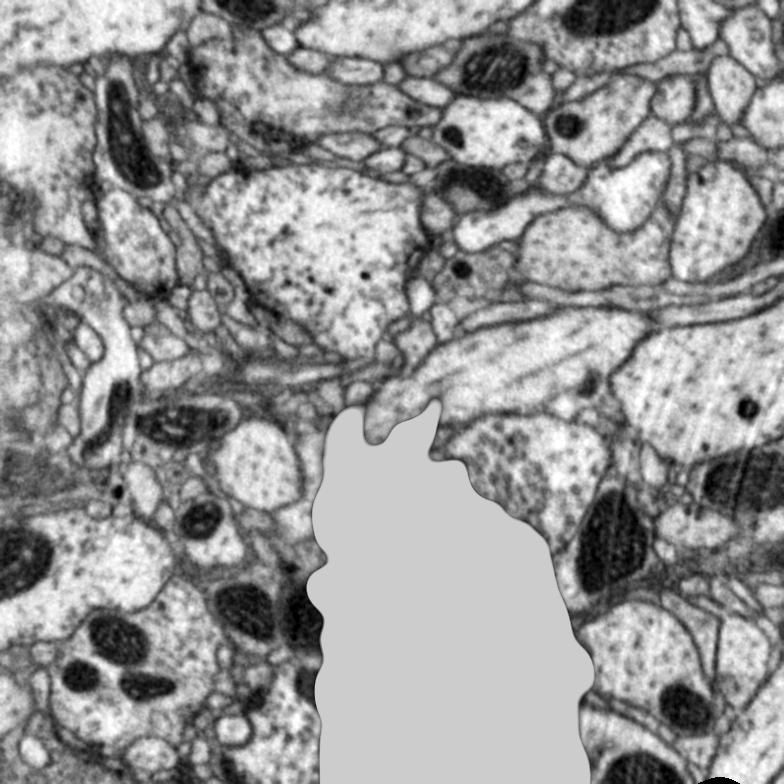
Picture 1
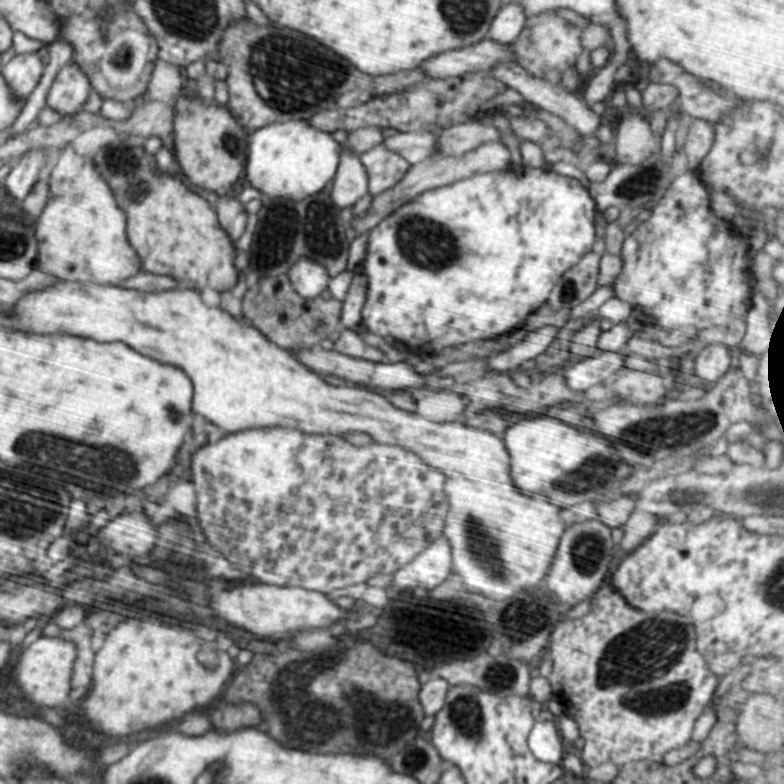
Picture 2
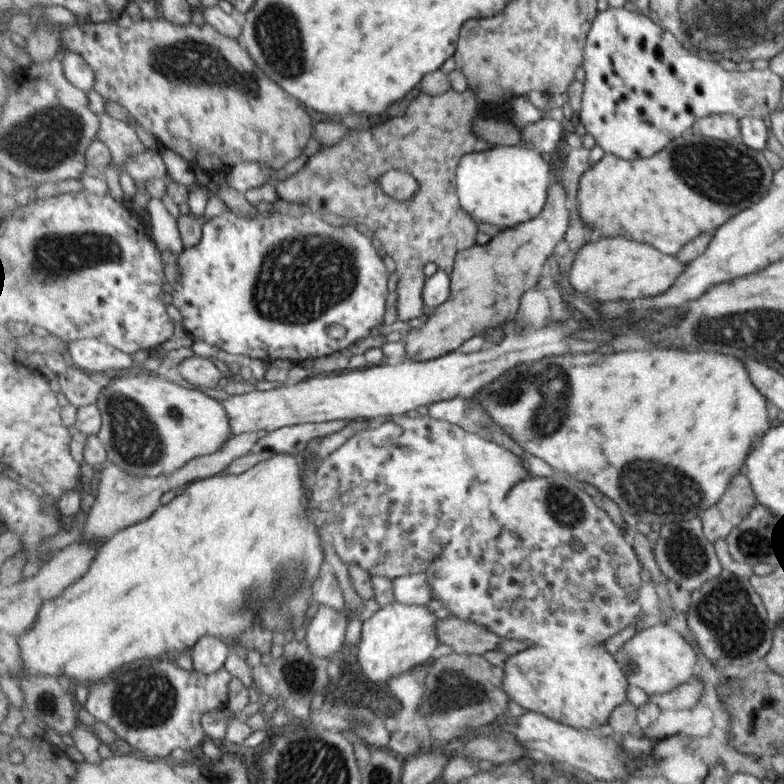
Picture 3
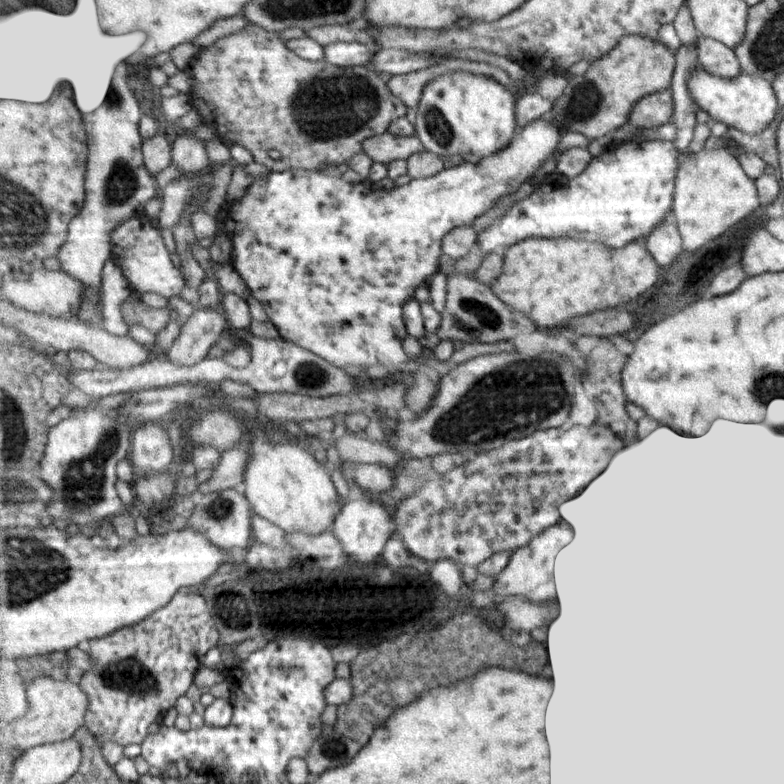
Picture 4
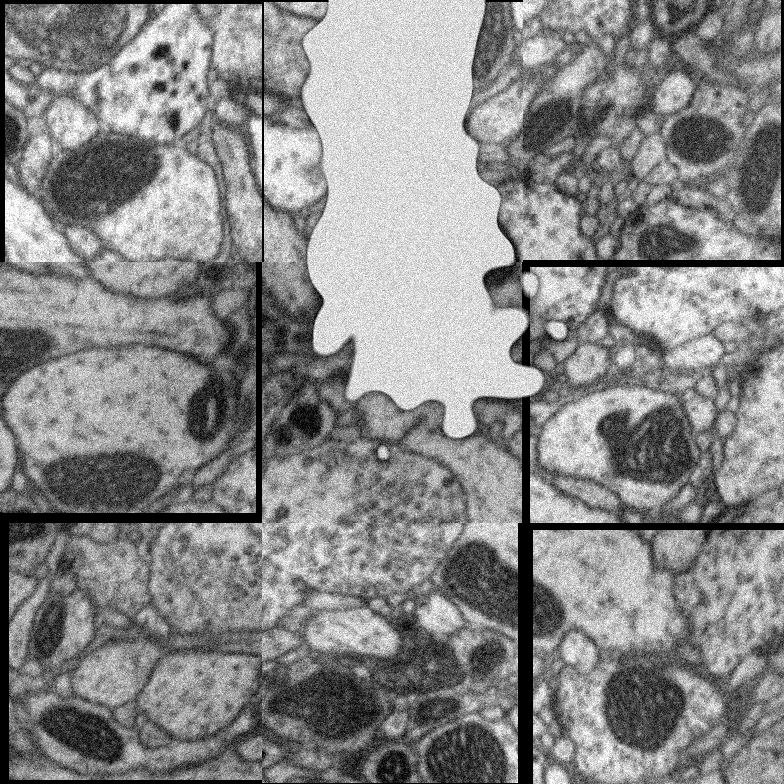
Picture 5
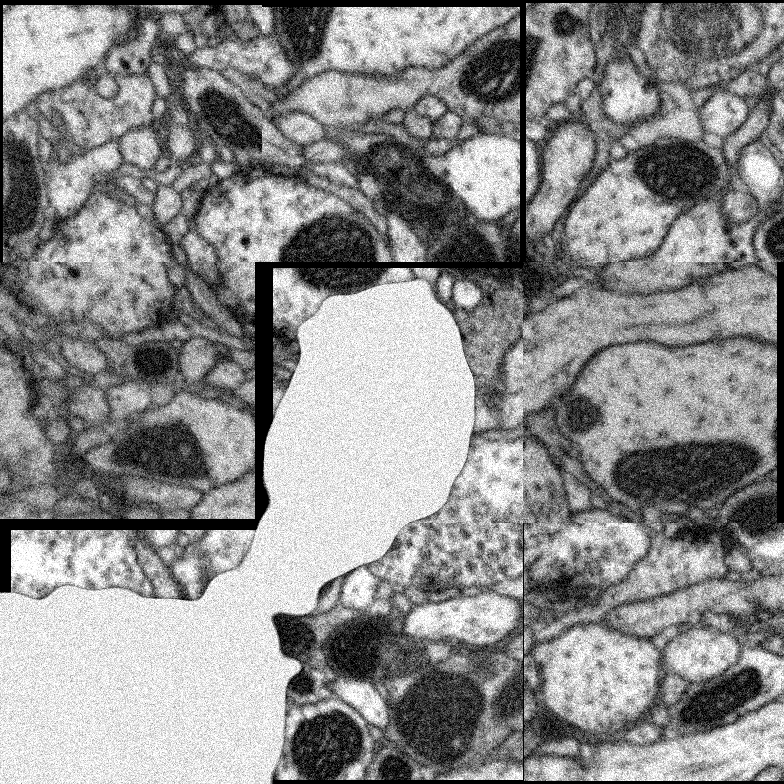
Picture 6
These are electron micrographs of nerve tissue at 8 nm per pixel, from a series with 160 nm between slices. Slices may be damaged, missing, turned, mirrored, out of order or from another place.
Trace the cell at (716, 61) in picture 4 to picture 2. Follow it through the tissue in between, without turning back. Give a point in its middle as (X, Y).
(71, 89)

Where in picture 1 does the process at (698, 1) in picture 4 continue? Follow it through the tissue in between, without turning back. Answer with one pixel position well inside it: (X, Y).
(746, 32)

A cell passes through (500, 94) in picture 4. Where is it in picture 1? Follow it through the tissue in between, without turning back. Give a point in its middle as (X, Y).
(488, 134)

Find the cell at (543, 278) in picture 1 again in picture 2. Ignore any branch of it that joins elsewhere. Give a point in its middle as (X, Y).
(176, 234)

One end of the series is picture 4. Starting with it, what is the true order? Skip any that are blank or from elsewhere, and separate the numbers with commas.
4, 1, 2, 6, 5, 3

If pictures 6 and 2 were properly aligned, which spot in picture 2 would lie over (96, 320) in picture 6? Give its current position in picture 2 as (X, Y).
(692, 326)

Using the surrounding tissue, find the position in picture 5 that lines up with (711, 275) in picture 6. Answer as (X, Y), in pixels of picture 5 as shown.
(64, 283)

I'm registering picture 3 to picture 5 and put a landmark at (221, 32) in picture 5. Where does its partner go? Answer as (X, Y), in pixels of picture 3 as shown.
(570, 42)

